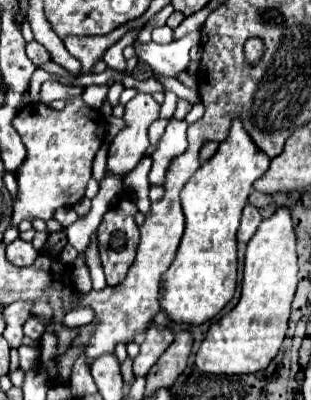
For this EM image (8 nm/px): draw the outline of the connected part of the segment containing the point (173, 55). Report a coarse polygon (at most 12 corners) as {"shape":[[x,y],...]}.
{"shape":[[200,31],[177,42],[133,42],[135,54],[163,76],[189,66]]}

